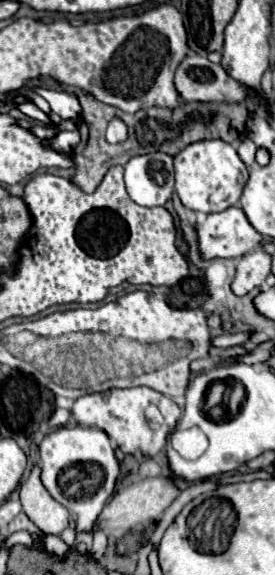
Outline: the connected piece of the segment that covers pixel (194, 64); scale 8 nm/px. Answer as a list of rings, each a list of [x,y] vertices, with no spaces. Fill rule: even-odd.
[[[188,53],[178,65],[174,85],[184,101],[242,103],[244,93],[248,93],[242,85],[236,85],[236,81],[232,81],[232,77],[228,77],[220,65],[214,65],[196,53]]]

